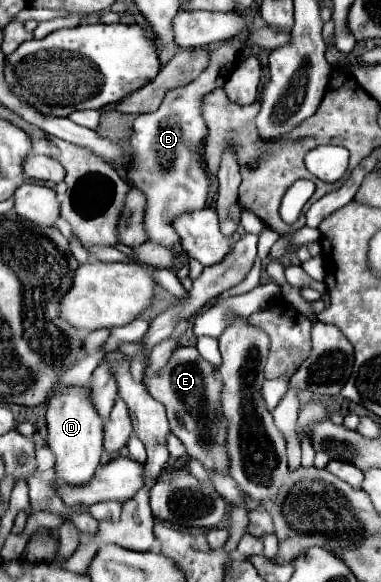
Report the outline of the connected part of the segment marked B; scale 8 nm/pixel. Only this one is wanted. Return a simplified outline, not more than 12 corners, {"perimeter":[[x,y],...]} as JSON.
{"perimeter":[[235,44],[133,122],[127,176],[147,196],[145,230],[179,242],[175,216],[203,208],[205,94]]}

